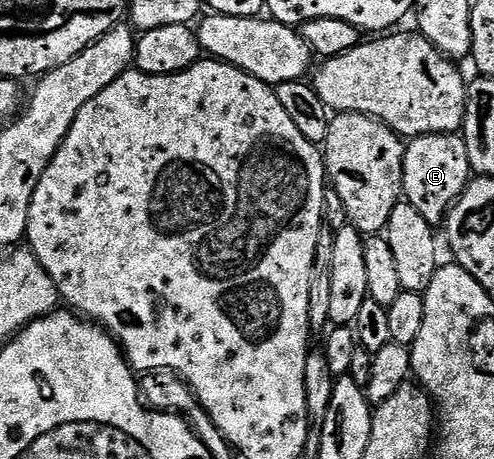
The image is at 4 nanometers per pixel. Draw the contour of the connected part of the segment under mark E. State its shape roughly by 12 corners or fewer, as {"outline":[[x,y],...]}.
{"outline":[[458,134],[405,145],[402,196],[441,225],[472,179]]}

